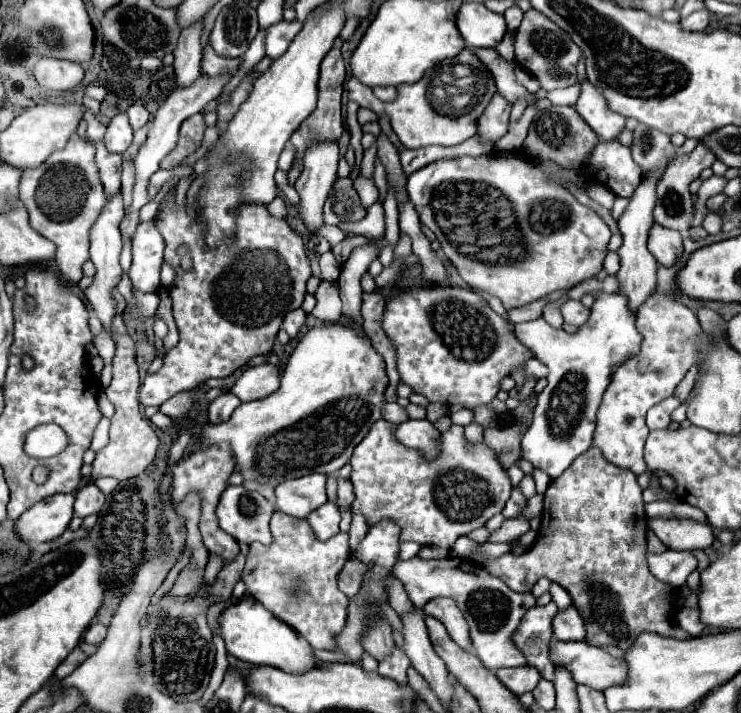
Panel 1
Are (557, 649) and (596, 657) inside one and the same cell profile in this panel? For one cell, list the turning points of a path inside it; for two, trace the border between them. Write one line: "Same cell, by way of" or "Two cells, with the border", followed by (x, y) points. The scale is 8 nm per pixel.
Same cell, by way of (584, 653)

